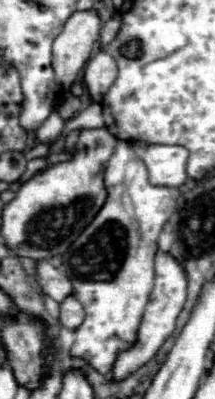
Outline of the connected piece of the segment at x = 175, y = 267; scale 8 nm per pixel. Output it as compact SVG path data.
M158 253L156 255L156 273L154 273L154 289L152 295L148 299L148 305L144 309L142 321L140 321L140 331L136 337L136 343L128 349L128 351L120 351L120 355L116 357L116 363L112 367L112 381L124 381L128 375L132 375L136 369L140 369L142 365L146 365L156 351L162 347L162 343L174 333L174 325L176 325L176 317L182 311L186 301L186 273L182 271L182 267L176 263L176 259L172 259L170 255Z

